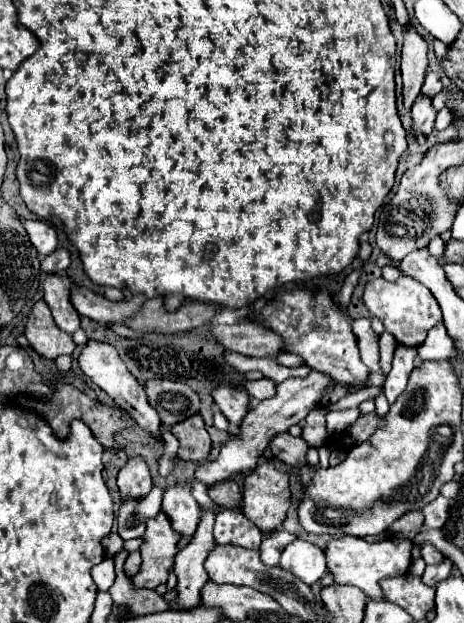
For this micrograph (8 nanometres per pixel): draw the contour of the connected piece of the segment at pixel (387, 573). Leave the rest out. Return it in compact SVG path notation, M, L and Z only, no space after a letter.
M338 537L338 539L332 539L330 543L326 543L324 555L326 555L328 571L334 575L334 583L356 585L370 599L380 601L384 597L378 587L378 581L386 579L386 577L404 575L408 571L410 559L412 559L412 547L414 547L412 541L400 539L400 537L390 537L384 541L376 541L376 543L368 543L358 537Z

